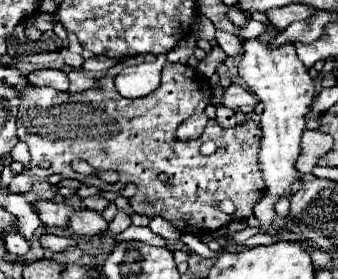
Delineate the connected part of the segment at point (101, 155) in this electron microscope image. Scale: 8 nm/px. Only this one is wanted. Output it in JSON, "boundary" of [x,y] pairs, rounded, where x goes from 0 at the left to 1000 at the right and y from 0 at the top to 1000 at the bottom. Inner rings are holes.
{"boundary":[[[491,219],[479,247],[479,297],[462,319],[467,348],[491,341],[491,355],[473,362],[444,362],[450,333],[414,355],[355,348],[325,276],[302,276],[290,297],[290,319],[249,333],[183,333],[154,312],[101,305],[83,305],[59,333],[59,434],[47,434],[53,498],[89,534],[89,613],[101,627],[148,634],[172,620],[195,642],[231,642],[237,656],[337,692],[355,692],[373,656],[396,656],[402,699],[379,713],[396,756],[408,771],[485,778],[533,835],[604,842],[675,806],[686,785],[728,785],[751,771],[746,749],[781,699],[775,613],[763,591],[775,462],[751,434],[728,434],[692,462],[615,448],[604,484],[580,505],[527,505],[515,491],[521,455],[538,434],[574,405],[598,405],[627,362],[627,312],[609,276],[562,233]],[[444,419],[473,419],[473,448],[467,427]],[[621,498],[639,505],[645,534],[633,556],[604,563],[592,548],[592,520]],[[219,563],[260,577],[284,613],[331,606],[355,620],[355,656],[320,663],[278,627],[231,627],[207,599]],[[473,620],[503,634],[503,663],[467,649]],[[663,713],[680,713],[698,735],[692,771],[669,771],[645,749],[645,728]]]}

